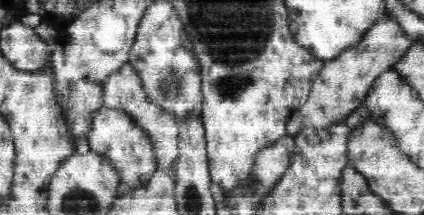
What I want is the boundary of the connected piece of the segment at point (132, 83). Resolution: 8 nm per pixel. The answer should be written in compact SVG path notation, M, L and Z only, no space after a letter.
M125 63L103 80L103 92L100 93L100 102L103 107L117 109L128 114L151 139L156 170L173 172L178 154L178 124L175 122L175 118L172 118L167 112L161 111L159 107L147 102L147 97L143 94L141 79L131 66Z

